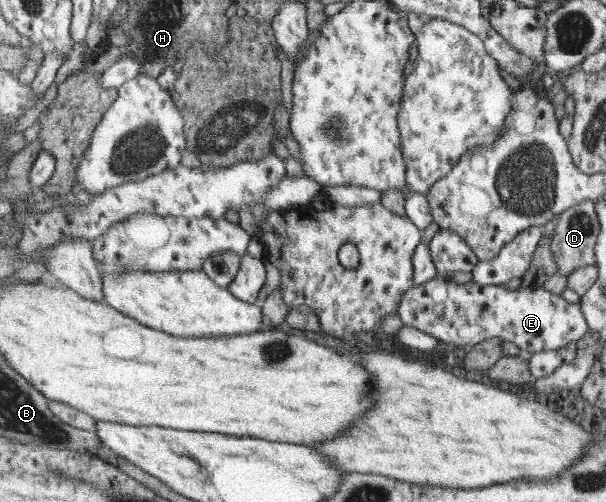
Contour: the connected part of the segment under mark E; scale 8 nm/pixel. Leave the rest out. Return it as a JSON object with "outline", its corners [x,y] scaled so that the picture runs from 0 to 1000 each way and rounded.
{"outline":[[[719,552],[701,566],[683,568],[665,588],[658,629],[665,645],[741,687],[774,693],[797,677],[830,673],[853,685],[868,709],[949,685],[972,653],[959,606],[932,598],[896,572],[840,578],[823,568],[790,566],[781,554],[756,566]]]}

